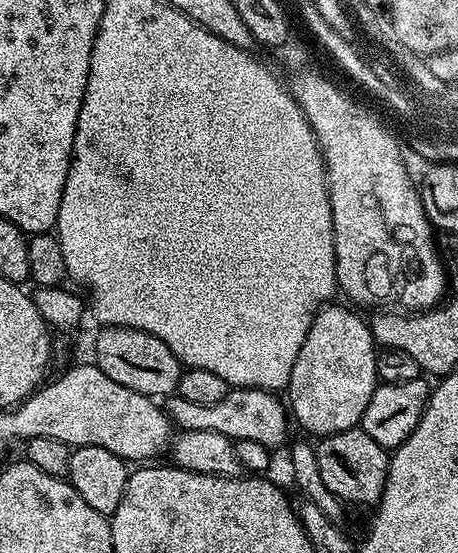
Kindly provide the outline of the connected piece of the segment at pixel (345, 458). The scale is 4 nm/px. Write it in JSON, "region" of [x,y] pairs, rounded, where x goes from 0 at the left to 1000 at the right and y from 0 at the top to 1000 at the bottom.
{"region":[[[784,772],[758,776],[745,783],[721,783],[697,792],[688,807],[694,823],[694,852],[703,857],[703,873],[729,888],[755,910],[819,915],[828,908],[847,864],[849,814],[836,812],[799,779]]]}

